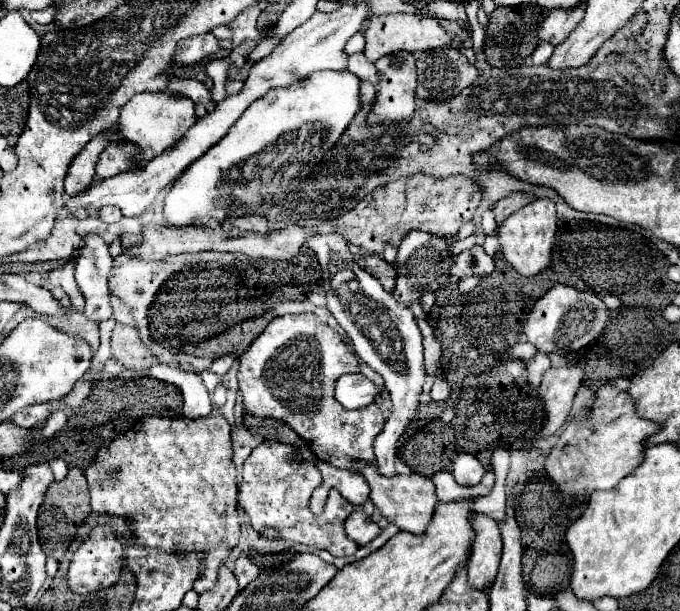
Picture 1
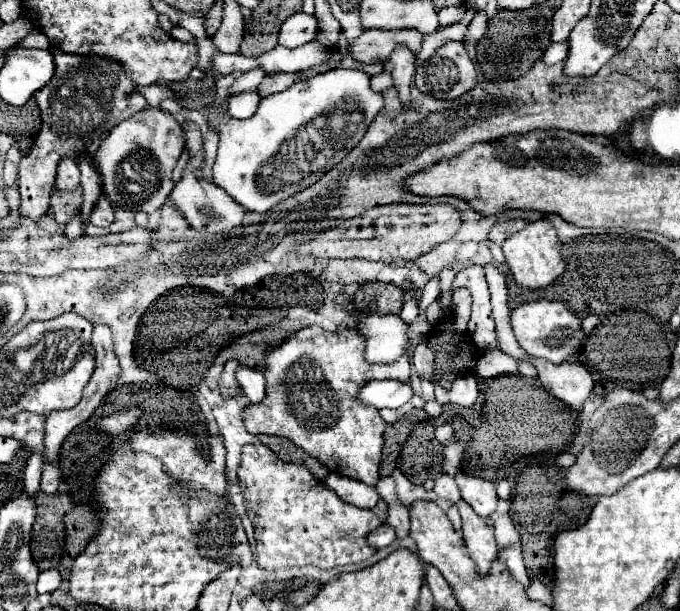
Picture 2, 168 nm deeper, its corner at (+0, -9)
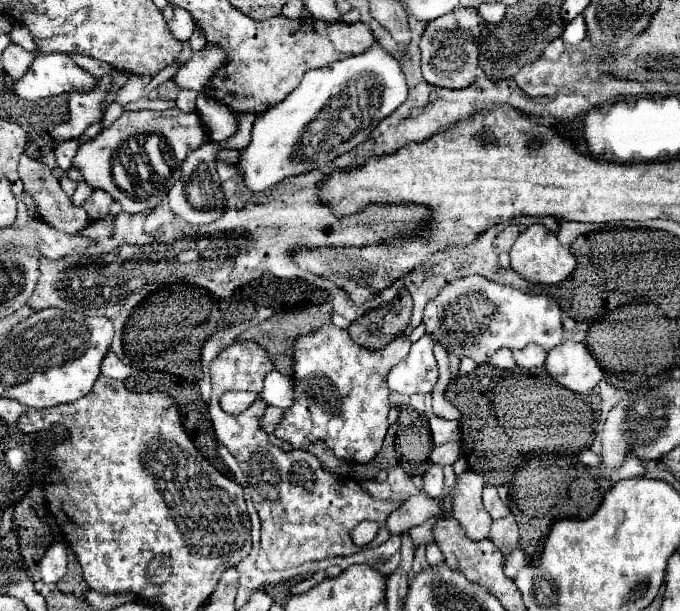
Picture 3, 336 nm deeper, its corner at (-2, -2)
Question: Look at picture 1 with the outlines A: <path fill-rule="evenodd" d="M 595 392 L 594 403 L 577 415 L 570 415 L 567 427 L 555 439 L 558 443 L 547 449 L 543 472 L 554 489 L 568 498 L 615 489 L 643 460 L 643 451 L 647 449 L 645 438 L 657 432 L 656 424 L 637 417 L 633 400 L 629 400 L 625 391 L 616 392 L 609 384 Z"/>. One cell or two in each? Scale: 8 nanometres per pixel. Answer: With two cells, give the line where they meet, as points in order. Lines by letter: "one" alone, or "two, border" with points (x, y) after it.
A: one

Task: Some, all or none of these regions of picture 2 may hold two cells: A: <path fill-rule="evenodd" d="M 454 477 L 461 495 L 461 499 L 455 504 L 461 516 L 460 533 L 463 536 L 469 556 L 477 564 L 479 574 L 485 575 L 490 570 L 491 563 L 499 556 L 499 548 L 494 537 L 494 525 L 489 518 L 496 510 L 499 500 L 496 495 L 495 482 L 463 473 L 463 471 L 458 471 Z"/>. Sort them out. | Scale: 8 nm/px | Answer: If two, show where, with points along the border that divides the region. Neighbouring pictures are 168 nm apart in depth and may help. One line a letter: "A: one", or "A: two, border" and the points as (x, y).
A: two, border (461, 499), (466, 501), (477, 513), (488, 517)

